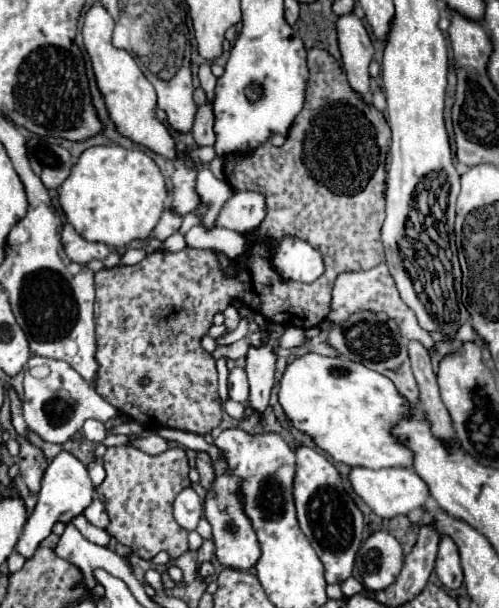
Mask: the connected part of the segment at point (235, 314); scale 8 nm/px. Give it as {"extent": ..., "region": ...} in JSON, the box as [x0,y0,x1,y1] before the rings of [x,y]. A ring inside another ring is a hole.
{"extent":[223,305,241,333],"region":[[[229,305],[229,307],[225,309],[223,315],[225,315],[225,323],[223,323],[223,325],[227,327],[227,333],[231,333],[231,331],[239,325],[239,319],[241,319],[241,317],[239,317],[239,311],[237,311],[235,307]]]}

